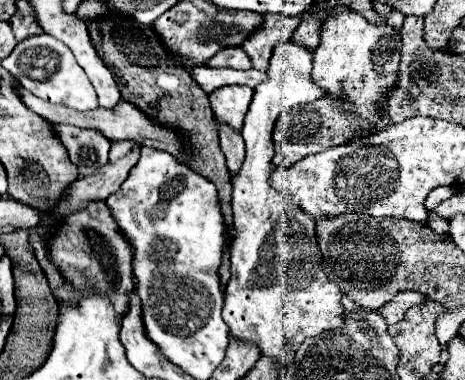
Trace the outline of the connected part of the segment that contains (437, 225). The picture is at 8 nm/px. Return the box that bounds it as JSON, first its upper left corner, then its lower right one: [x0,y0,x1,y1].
[427,211,449,234]

